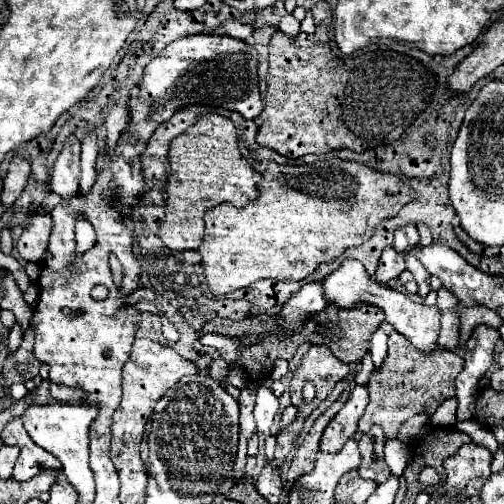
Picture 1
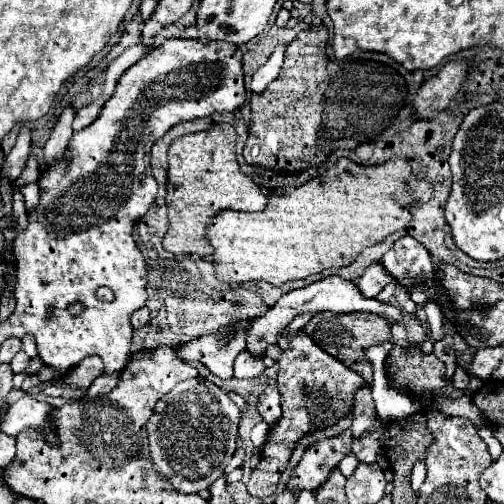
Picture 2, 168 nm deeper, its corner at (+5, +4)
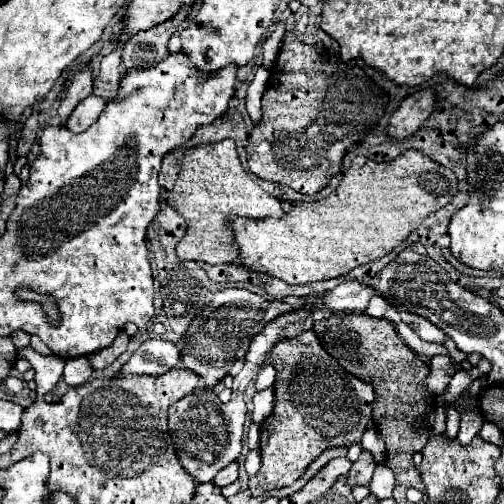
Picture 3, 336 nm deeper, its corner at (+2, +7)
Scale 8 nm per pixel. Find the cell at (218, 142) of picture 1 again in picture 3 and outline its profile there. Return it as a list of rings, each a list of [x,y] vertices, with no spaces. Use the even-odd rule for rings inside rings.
[[[233,140],[189,148],[183,156],[181,174],[171,190],[169,204],[187,222],[187,234],[177,244],[177,256],[207,264],[235,264],[239,260],[239,246],[233,238],[235,218],[283,218],[285,214],[281,202],[255,184],[243,170]]]

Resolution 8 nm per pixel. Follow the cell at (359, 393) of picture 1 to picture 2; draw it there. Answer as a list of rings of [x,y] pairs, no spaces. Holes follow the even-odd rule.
[[[346,429],[342,435],[326,437],[312,443],[296,469],[290,475],[288,487],[294,491],[302,491],[304,487],[320,487],[330,475],[332,467],[336,467],[352,447],[352,431]]]

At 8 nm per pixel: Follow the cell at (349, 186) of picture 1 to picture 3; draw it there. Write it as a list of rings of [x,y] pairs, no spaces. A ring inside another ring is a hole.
[[[407,150],[391,162],[373,162],[369,158],[357,156],[339,188],[313,204],[293,204],[293,210],[283,218],[267,220],[237,220],[235,240],[241,248],[239,262],[255,272],[281,278],[287,284],[309,284],[317,280],[329,280],[349,274],[361,264],[375,262],[395,250],[407,236],[419,228],[419,224],[433,212],[447,206],[459,192],[459,182],[453,170],[433,162],[419,150]]]

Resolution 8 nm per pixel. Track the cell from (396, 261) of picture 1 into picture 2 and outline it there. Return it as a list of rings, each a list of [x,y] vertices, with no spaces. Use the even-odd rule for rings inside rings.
[[[378,261],[378,263],[372,263],[366,271],[364,271],[364,275],[358,279],[358,287],[360,287],[360,291],[362,291],[362,295],[364,297],[376,297],[378,295],[378,291],[382,289],[382,287],[386,287],[388,283],[392,283],[394,279],[392,279],[392,275],[388,275],[388,271],[382,267],[382,263]]]

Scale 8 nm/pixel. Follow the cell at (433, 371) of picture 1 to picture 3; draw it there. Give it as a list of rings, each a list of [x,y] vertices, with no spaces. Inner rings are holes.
[[[361,452],[359,460],[351,466],[349,474],[347,474],[347,482],[351,488],[355,486],[369,486],[371,482],[371,476],[373,476],[373,470],[375,470],[375,460],[369,452]]]

